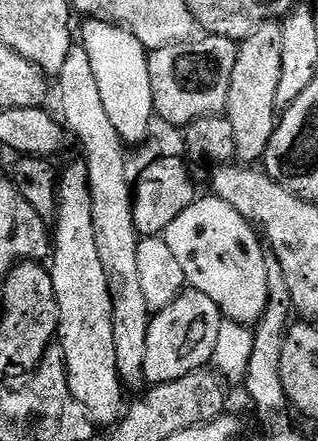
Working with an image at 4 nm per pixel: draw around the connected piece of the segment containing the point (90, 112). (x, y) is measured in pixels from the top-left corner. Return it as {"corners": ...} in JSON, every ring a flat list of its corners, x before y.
{"corners":[[82,45,72,46,71,52,65,57,65,65,61,65,57,82,59,82,59,107,63,110,64,120,62,119,62,122,65,124,66,130,70,132,70,134,72,131,72,133,75,134,76,141,83,146,84,156,82,155,82,158,87,164,87,172,89,173,89,193,93,197,93,234,95,240,97,240,97,253,101,257,101,265,105,268,105,281,109,281,109,297,113,297,113,346,117,353,117,373,119,374,119,379,122,381,124,388,131,389,131,387,139,386,139,388,142,388,145,383,143,378,143,374,145,373,145,337,149,337,149,325,151,324,151,316,153,313,145,305,145,297,141,294,141,281,137,274,137,245,139,244,141,236,135,229,133,211,131,209,133,202,133,184,127,181,125,177,125,163,128,152,125,150,124,141,117,133,117,129,113,129,113,121,109,121,108,115,105,114,105,105,101,101,101,89,97,85,97,77,93,73,93,65,89,62,89,53,85,53,85,49]]}

